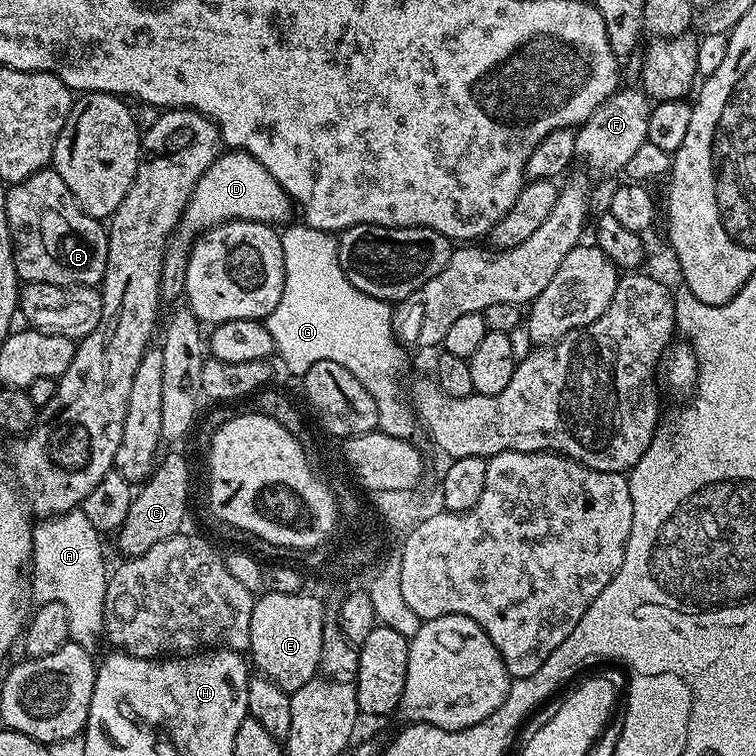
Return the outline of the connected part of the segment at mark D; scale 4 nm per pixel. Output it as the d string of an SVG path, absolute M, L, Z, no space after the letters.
M221 151L220 157L208 167L206 174L198 178L198 186L194 186L188 205L184 207L184 212L180 216L180 225L176 227L172 239L168 242L162 262L161 297L168 301L184 296L188 254L200 233L207 232L208 229L228 220L253 220L280 226L293 219L292 210L294 211L294 202L274 178L274 174L270 174L270 170L262 166L262 162L255 160L249 152Z

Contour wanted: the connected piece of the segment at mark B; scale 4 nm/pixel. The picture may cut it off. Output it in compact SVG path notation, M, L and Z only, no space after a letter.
M51 167L30 174L3 193L6 218L12 235L12 257L21 281L48 282L63 288L96 288L106 274L108 233L70 194L70 186Z

